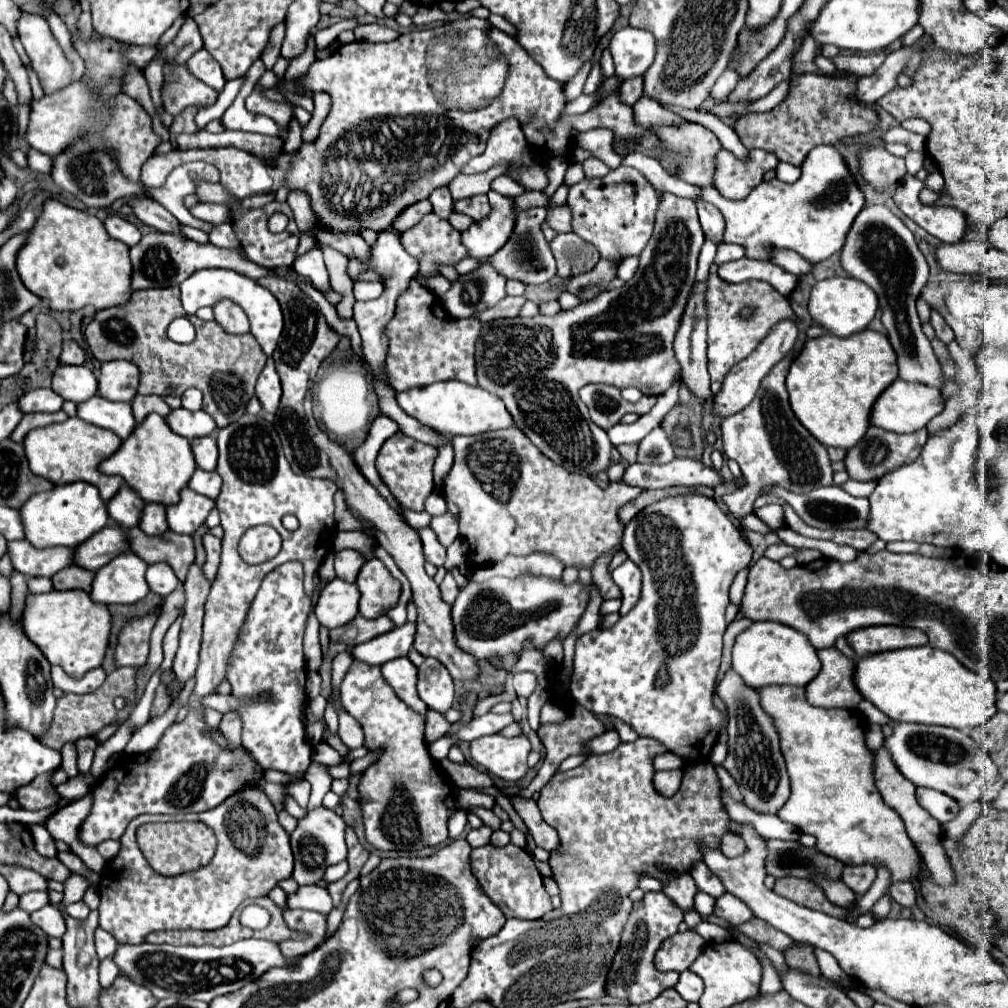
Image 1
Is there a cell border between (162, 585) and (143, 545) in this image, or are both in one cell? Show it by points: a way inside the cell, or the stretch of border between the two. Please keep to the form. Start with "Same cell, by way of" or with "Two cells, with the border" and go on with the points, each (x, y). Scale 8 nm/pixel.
Two cells, with the border (149, 565), (157, 564), (158, 562), (165, 562), (168, 566), (172, 567), (174, 574), (178, 577), (179, 583)

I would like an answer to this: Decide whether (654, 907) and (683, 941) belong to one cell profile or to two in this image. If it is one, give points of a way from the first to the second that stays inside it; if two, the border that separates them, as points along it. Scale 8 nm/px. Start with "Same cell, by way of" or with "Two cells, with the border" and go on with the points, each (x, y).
Two cells, with the border (679, 932), (670, 936), (660, 946), (655, 955), (655, 965), (664, 972), (674, 971), (680, 973)

